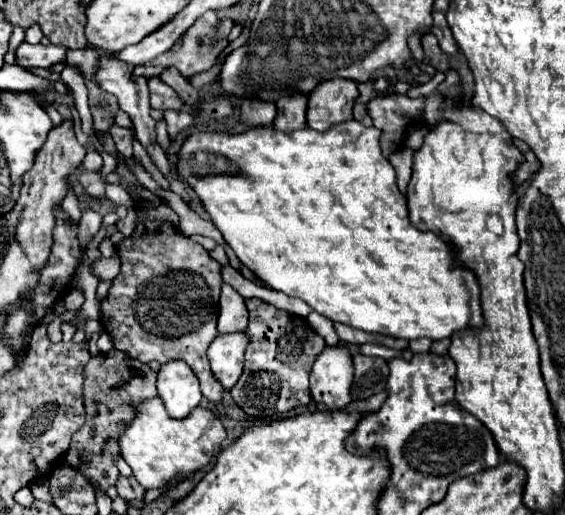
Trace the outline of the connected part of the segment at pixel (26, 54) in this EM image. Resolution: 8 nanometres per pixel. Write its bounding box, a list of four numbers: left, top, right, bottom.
[17,42,67,68]

